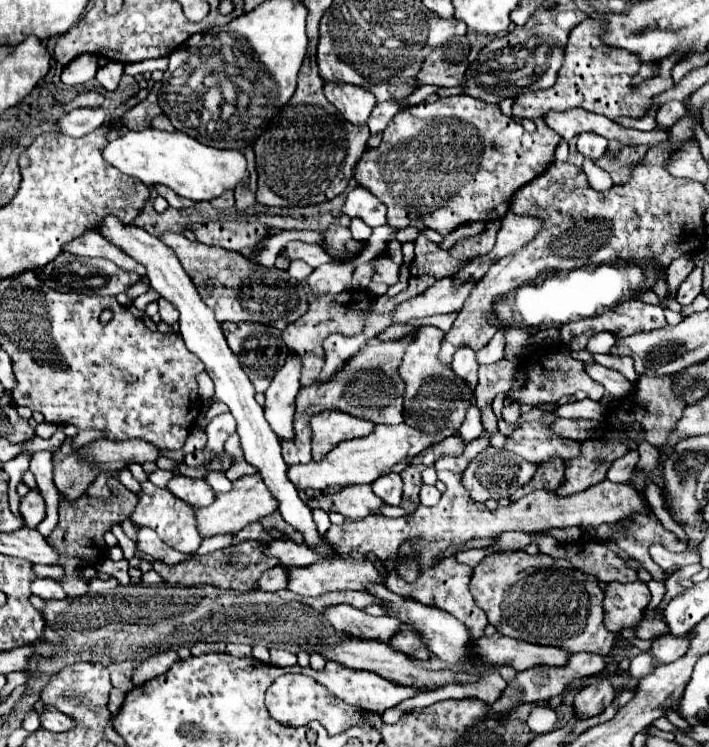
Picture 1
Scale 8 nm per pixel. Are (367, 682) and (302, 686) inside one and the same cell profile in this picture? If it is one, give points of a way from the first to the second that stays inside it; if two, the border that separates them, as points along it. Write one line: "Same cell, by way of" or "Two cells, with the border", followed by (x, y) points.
Two cells, with the border (301, 672), (314, 678), (331, 694), (334, 694), (334, 697), (348, 705), (354, 706), (360, 712)

